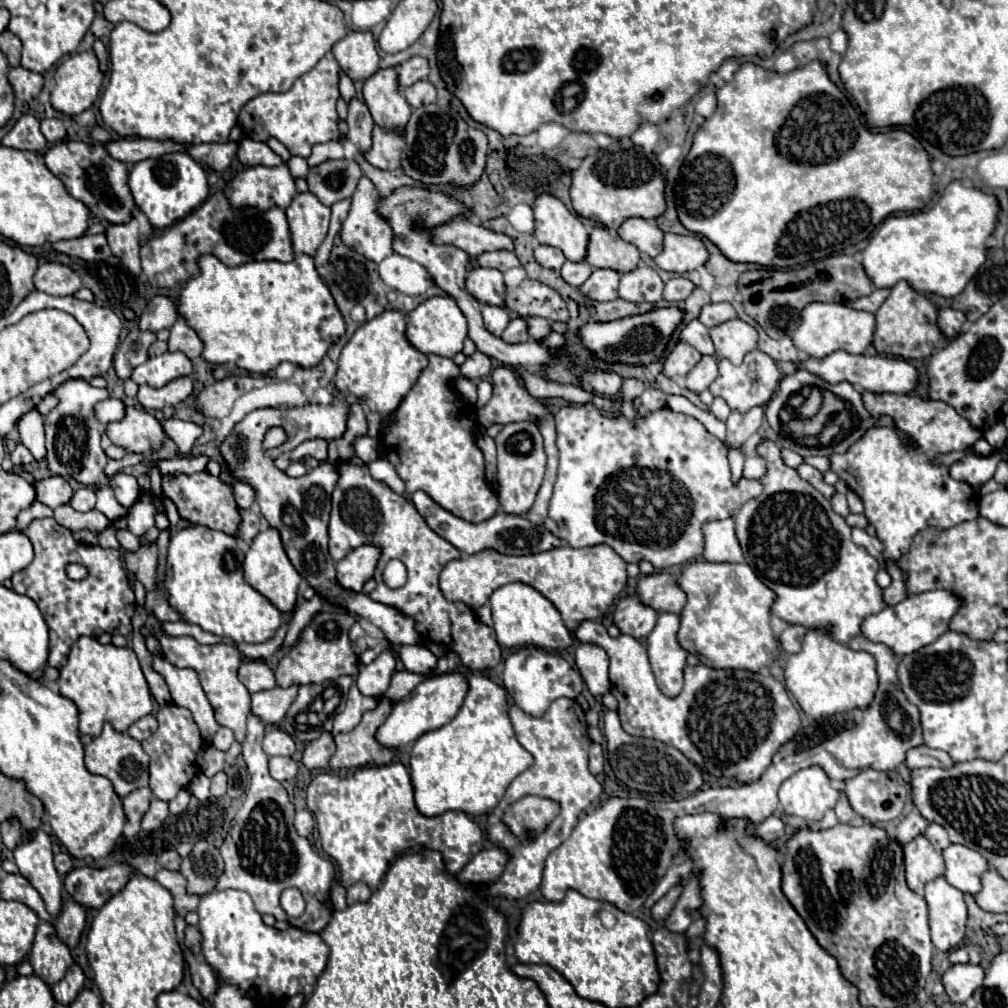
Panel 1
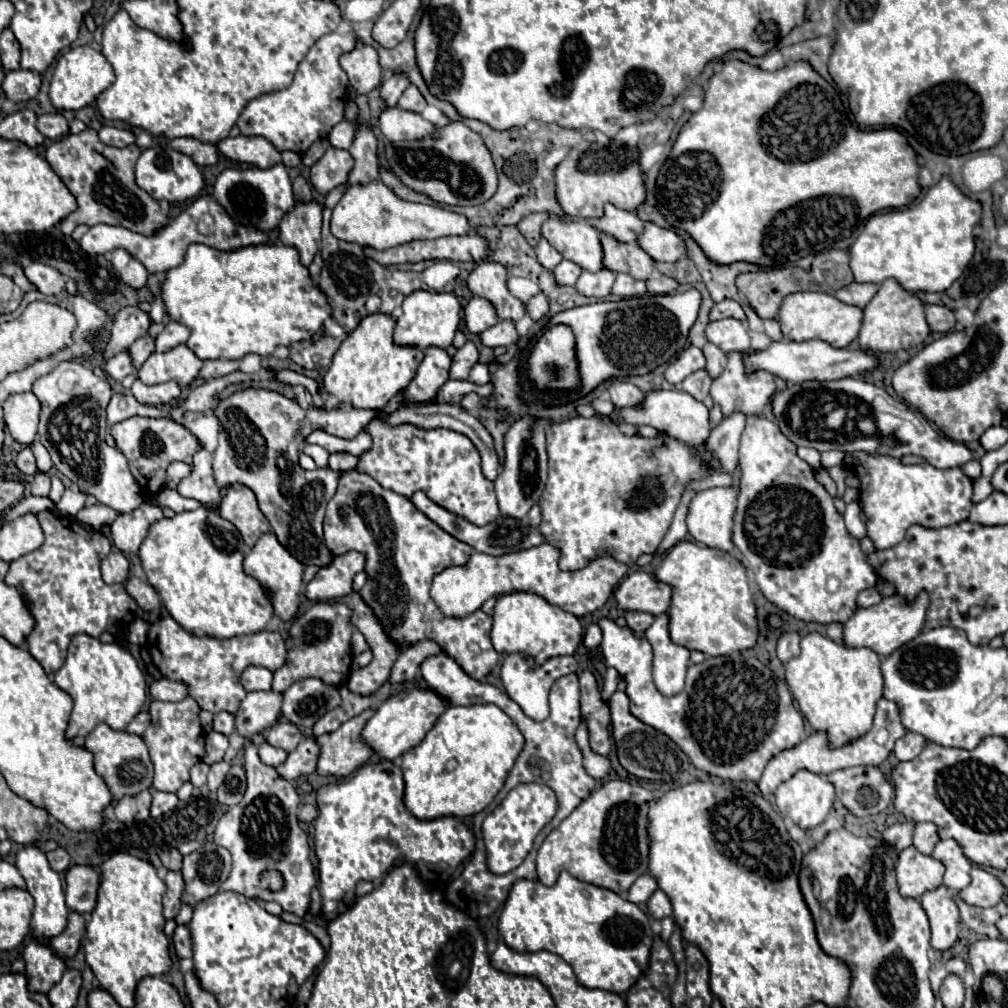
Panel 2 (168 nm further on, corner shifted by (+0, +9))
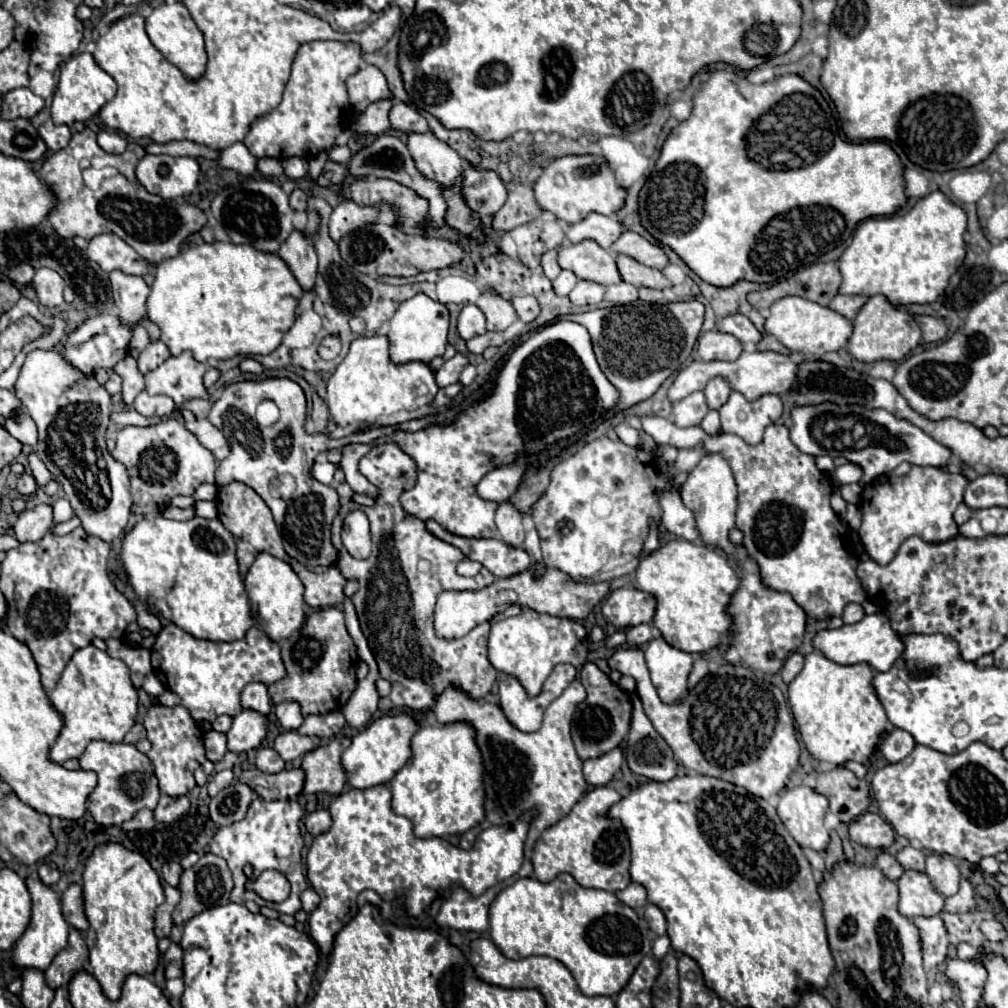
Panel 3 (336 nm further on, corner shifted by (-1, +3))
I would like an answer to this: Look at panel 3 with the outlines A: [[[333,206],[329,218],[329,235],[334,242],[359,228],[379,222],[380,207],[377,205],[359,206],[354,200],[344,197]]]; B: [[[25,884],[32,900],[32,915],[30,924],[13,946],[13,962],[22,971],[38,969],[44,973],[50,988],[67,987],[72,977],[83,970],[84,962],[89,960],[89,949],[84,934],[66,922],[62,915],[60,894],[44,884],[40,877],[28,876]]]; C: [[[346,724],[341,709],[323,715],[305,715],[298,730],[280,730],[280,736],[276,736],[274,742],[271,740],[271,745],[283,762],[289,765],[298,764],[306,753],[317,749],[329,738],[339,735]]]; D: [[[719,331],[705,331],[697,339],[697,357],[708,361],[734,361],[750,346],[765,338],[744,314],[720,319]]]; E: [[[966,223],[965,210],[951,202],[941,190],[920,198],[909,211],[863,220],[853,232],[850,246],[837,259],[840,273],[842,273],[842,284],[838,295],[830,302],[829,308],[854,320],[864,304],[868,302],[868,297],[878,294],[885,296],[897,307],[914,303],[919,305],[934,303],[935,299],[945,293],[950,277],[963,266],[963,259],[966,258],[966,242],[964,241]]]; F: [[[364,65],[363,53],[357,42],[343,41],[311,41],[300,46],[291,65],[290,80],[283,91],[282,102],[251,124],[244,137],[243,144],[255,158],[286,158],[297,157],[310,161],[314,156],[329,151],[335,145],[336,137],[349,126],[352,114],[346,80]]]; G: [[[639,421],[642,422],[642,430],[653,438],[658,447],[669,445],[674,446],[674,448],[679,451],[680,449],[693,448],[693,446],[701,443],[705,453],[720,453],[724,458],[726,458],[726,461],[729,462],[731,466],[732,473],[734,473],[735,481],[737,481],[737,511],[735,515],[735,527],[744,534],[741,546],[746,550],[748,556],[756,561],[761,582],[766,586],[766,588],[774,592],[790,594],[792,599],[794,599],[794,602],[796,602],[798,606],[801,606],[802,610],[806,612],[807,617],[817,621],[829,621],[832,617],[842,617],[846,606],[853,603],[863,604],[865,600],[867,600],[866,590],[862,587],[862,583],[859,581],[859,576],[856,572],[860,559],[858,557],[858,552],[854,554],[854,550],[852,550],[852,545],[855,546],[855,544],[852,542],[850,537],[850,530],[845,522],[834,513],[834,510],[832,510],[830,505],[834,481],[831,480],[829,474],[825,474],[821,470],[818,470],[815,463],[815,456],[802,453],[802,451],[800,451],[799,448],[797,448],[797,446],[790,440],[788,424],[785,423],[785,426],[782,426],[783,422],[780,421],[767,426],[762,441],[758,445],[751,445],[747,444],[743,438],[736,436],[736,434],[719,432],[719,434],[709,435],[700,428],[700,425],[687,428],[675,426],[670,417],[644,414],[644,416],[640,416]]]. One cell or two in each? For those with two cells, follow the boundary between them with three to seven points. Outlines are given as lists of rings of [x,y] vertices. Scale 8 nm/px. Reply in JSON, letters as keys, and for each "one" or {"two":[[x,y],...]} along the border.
{"A":"one","B":{"two":[[71,927],[68,930],[65,947],[51,960],[42,972]]},"C":{"two":[[296,731],[306,735],[315,735],[322,741]]},"D":{"two":[[719,331],[731,333],[746,347]]},"E":{"two":[[839,293],[860,293],[867,297]]},"F":"one","G":"one"}

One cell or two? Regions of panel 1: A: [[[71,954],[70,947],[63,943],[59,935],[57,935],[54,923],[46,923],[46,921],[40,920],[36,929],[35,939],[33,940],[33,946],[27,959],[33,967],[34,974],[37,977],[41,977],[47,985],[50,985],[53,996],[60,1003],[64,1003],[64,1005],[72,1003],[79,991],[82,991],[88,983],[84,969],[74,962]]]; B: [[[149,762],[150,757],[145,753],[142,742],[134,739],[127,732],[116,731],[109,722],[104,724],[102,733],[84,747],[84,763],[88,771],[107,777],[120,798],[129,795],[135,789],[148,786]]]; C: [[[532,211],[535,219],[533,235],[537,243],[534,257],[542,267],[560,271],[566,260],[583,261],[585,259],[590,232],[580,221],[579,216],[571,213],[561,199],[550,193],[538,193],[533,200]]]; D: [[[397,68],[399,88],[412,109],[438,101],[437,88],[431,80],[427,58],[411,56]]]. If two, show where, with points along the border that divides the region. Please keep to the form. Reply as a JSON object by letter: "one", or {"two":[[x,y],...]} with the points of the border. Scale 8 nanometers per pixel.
{"A":{"two":[[74,962],[64,975],[50,986]]},"B":"one","C":{"two":[[537,244],[556,246],[566,259]]},"D":{"two":[[430,79],[423,78],[417,80],[402,90]]}}

